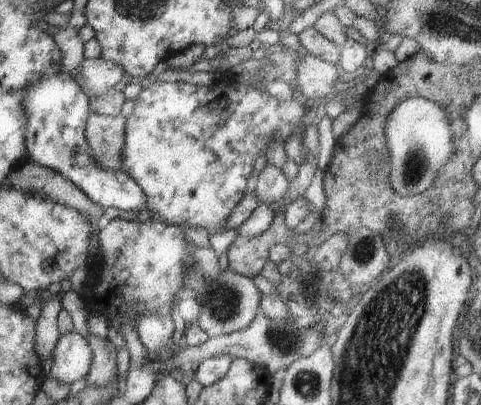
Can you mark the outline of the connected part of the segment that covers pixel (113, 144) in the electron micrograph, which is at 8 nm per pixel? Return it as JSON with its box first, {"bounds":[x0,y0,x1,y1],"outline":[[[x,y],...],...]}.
{"bounds":[88,112,128,170],"outline":[[[92,112],[88,139],[96,162],[105,170],[123,169],[123,148],[127,144],[128,118],[123,115],[103,116]]]}

